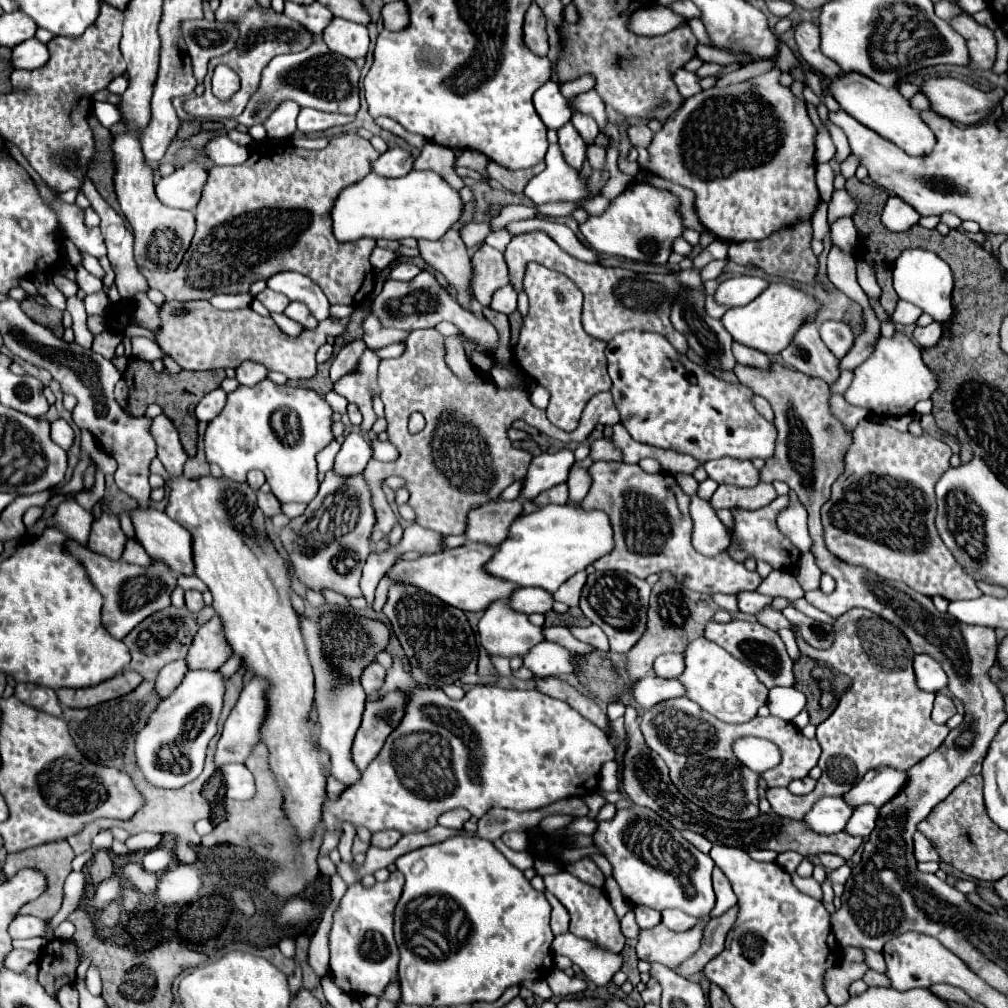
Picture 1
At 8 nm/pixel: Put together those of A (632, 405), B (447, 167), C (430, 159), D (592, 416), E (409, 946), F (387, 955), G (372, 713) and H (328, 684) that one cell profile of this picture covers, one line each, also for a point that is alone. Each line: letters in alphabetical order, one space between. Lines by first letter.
A
B C
D
E
F
G
H

